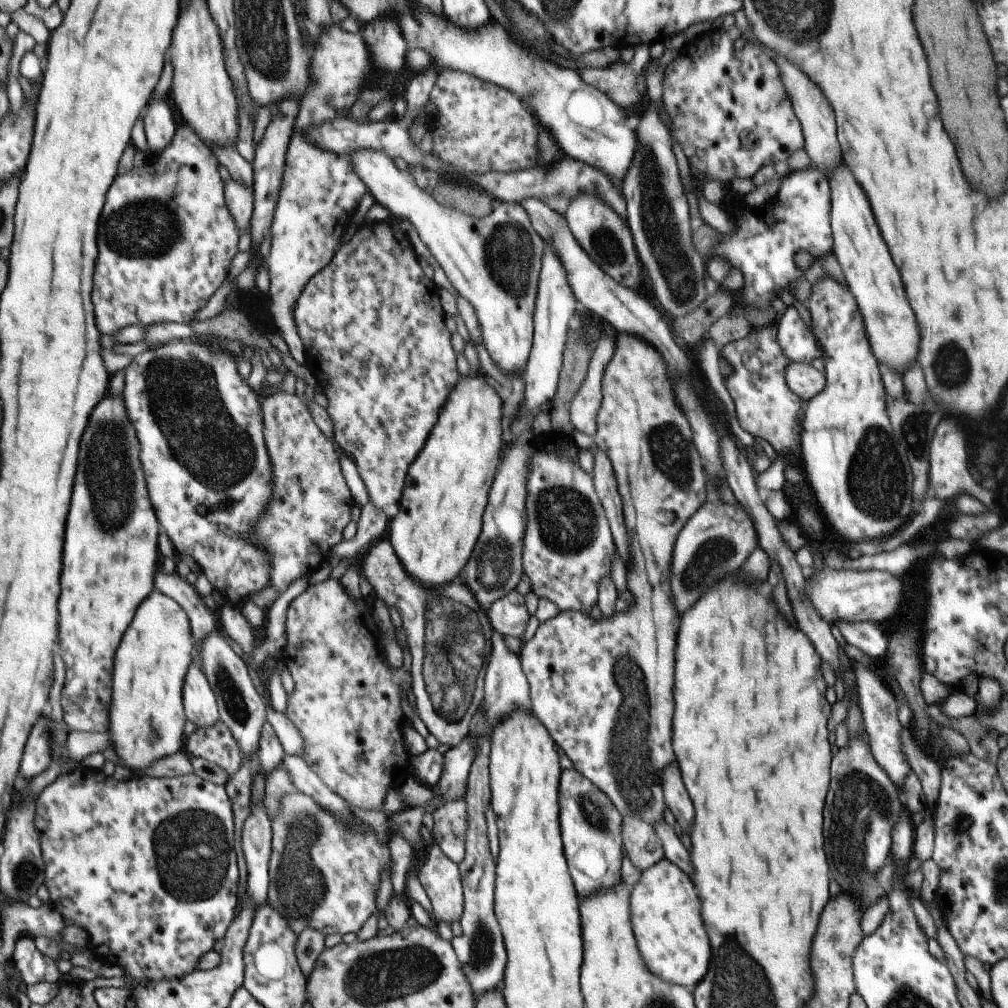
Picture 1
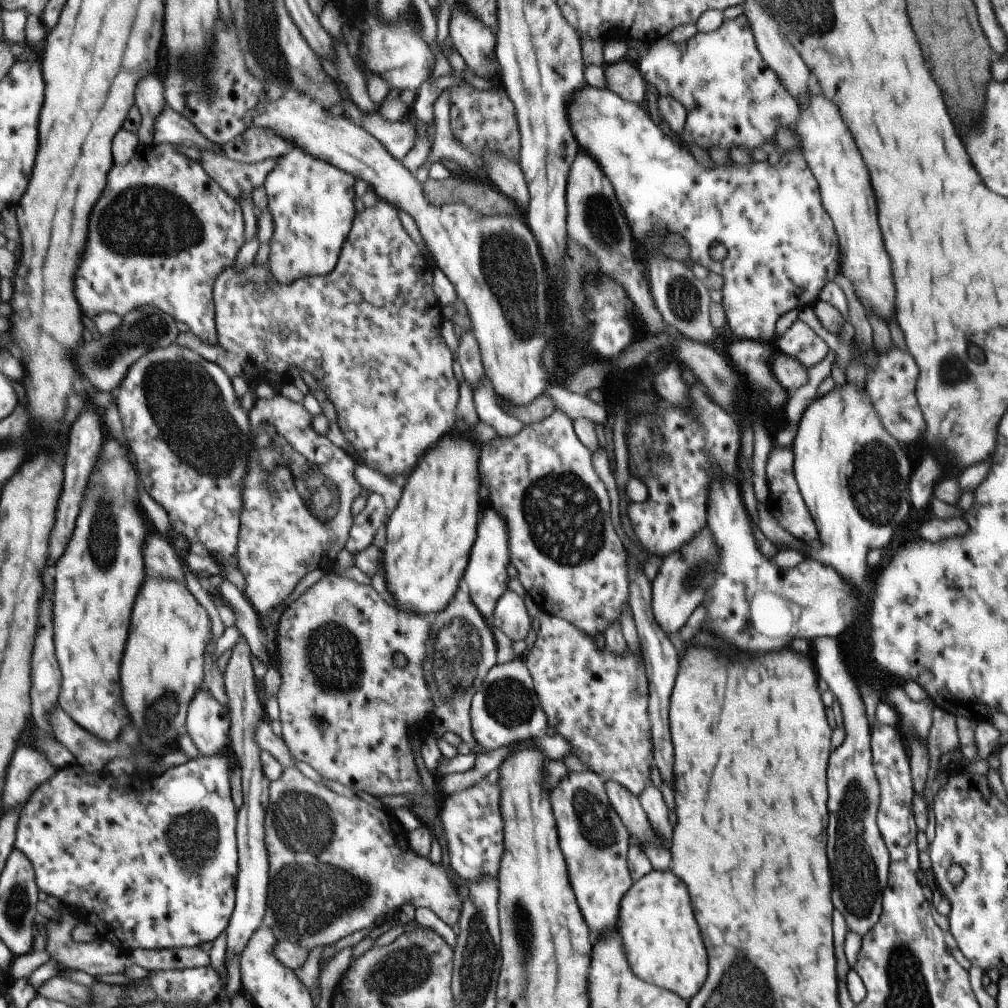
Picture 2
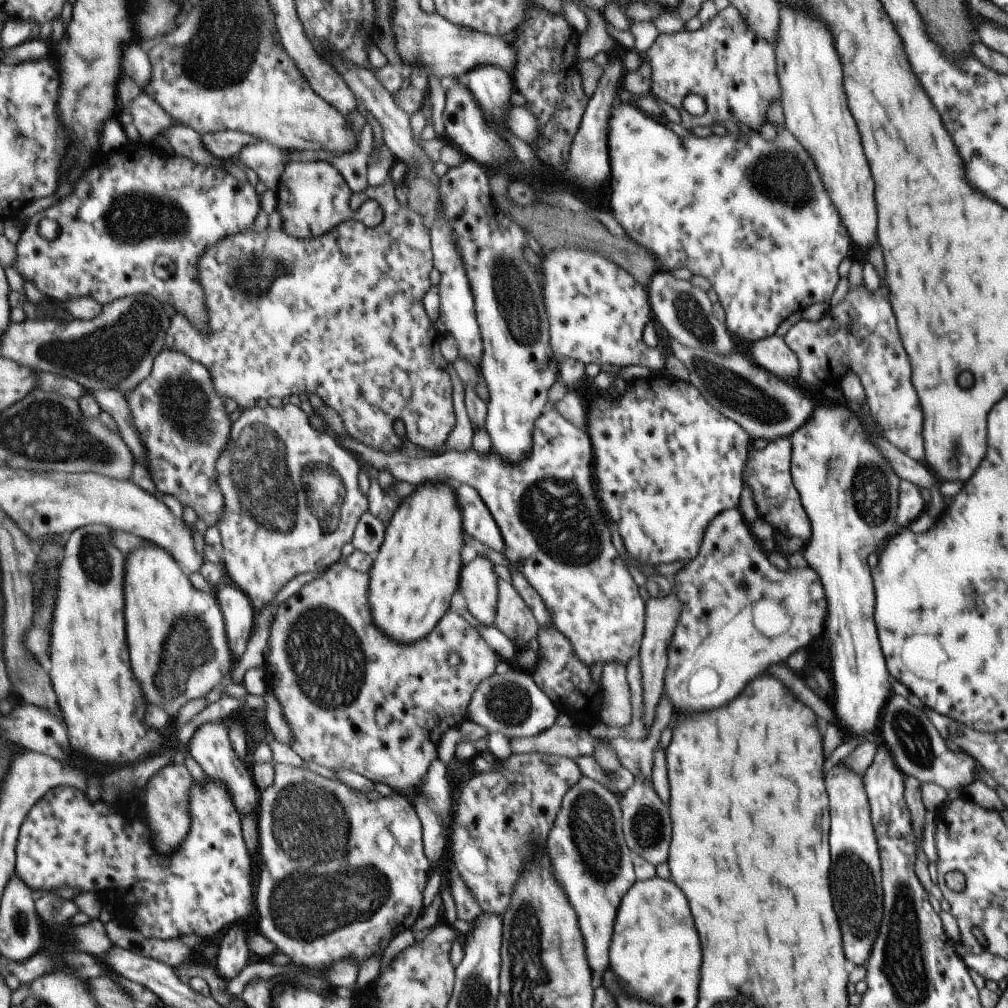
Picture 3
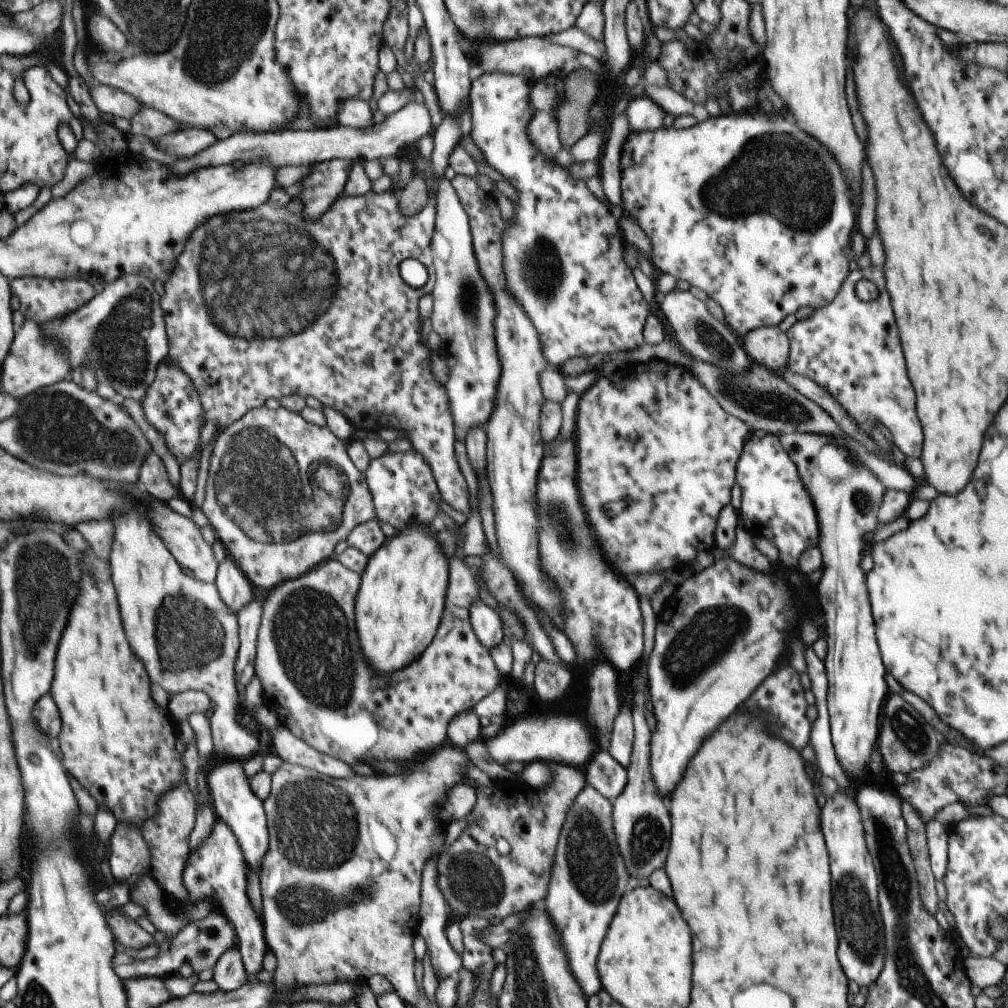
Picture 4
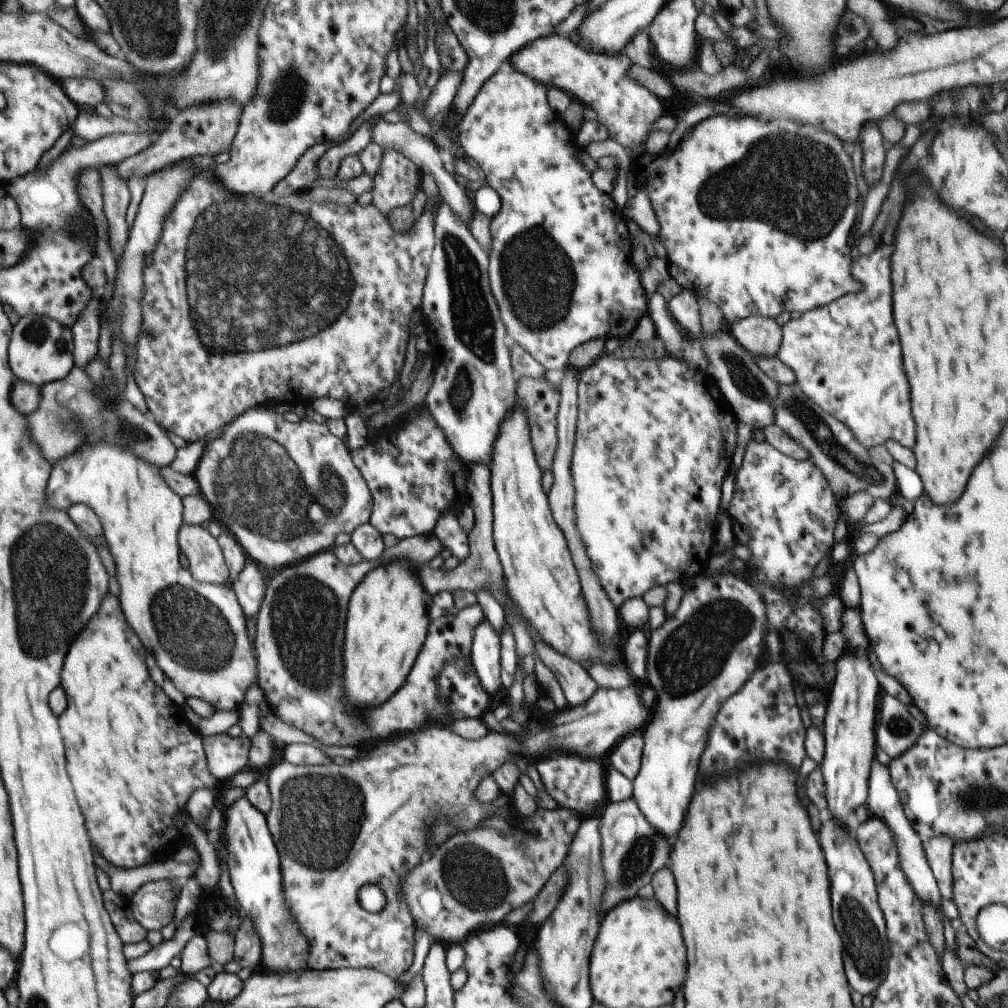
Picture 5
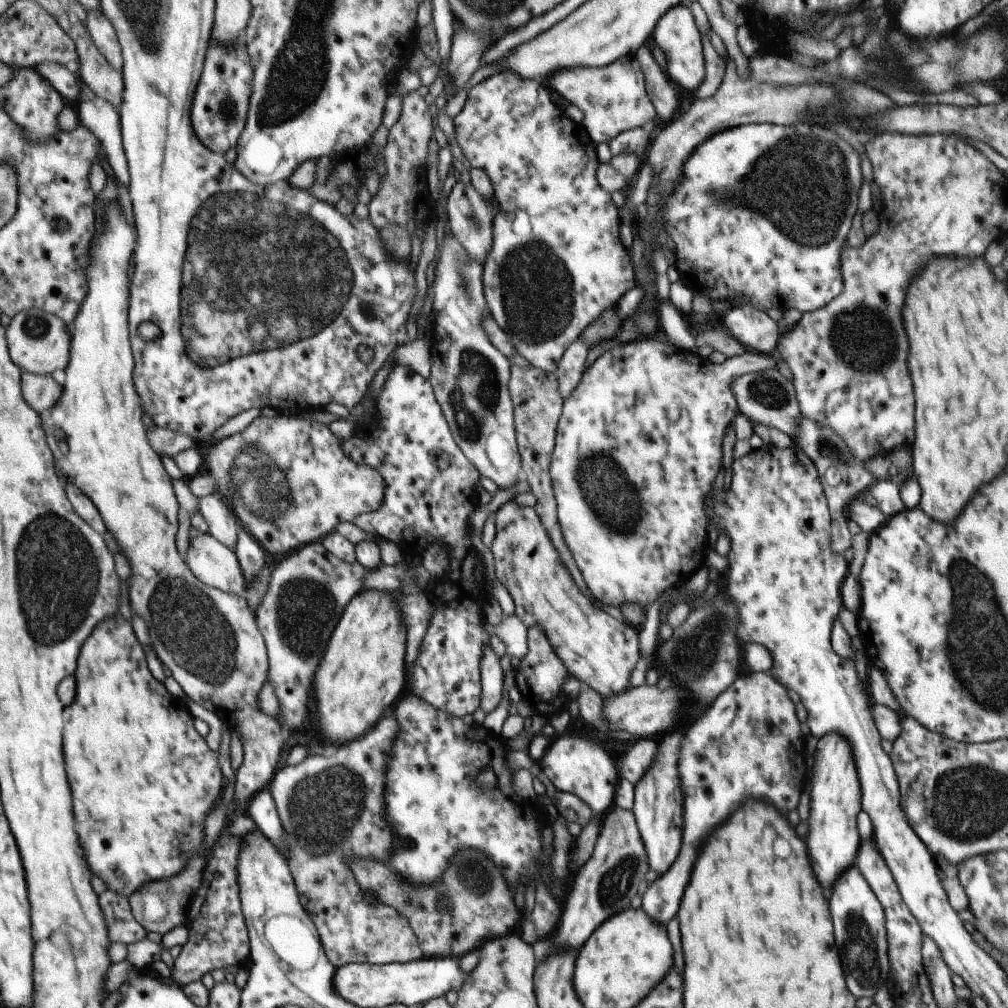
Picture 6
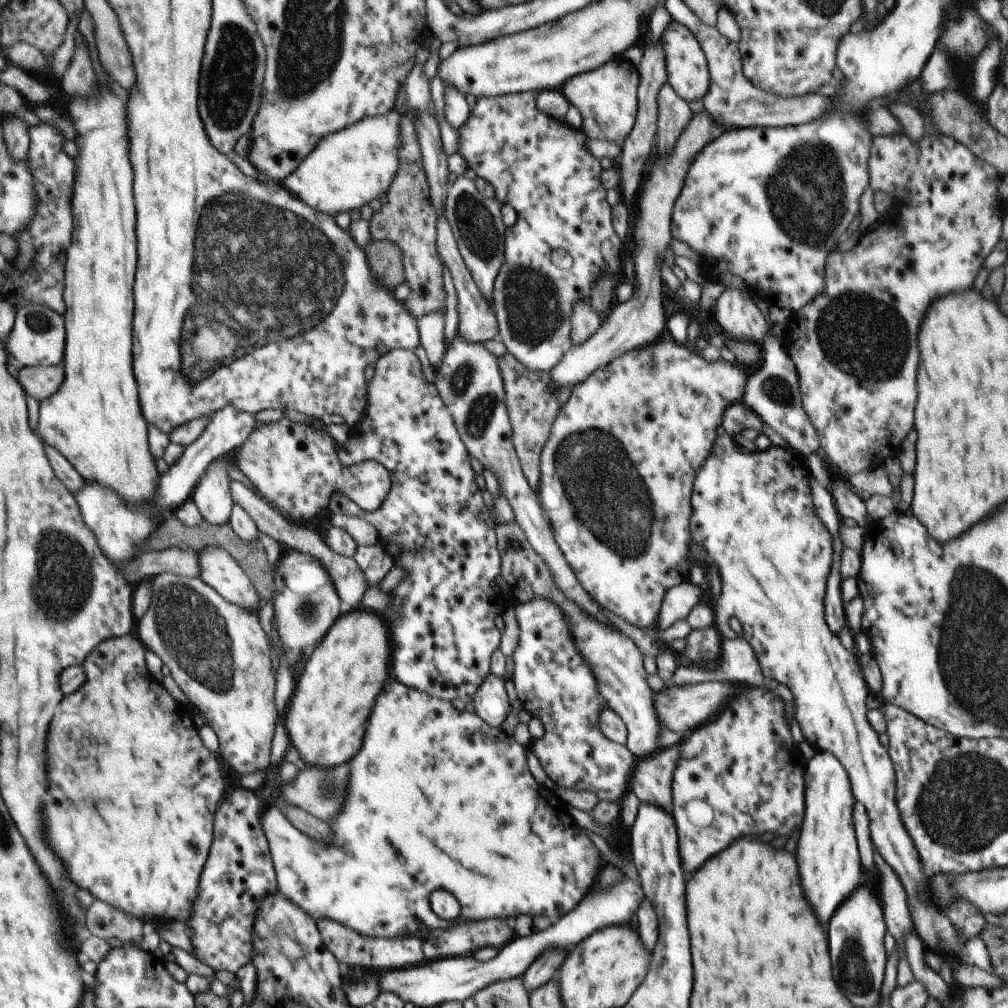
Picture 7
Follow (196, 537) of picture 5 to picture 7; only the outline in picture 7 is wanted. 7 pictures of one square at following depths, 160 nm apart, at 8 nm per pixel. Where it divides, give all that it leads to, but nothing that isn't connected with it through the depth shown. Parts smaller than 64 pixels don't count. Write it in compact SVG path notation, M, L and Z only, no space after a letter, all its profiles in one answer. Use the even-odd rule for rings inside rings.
M216 545L203 547L195 554L198 577L205 584L234 605L259 610L259 598L232 555Z

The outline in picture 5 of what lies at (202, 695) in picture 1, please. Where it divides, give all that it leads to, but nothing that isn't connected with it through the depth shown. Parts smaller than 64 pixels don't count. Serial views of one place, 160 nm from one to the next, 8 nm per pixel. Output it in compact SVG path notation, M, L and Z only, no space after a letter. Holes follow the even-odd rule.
M245 797L236 798L222 810L227 872L239 913L249 916L261 943L260 969L296 971L306 968L309 944L294 923L285 904L281 886L279 857L273 844L265 815Z

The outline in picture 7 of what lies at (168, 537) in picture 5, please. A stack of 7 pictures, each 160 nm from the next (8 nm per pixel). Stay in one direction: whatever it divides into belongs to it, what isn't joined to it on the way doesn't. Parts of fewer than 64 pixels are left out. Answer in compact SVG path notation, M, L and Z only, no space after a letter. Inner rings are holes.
M99 86L101 98L71 100L69 116L77 130L79 156L75 160L75 186L71 198L73 230L64 264L64 353L63 380L49 398L38 402L39 438L55 448L71 464L85 483L117 492L130 507L150 503L155 496L159 473L147 449L147 430L139 412L137 388L131 372L131 284L135 272L135 212L131 198L133 172L127 158L127 134L123 102ZM161 573L153 575L150 580L151 596L149 606L146 612L142 615L135 626L138 629L138 639L145 646L146 650L154 652L169 669L171 678L175 684L179 686L183 694L188 700L188 705L191 708L197 708L199 712L203 713L207 720L209 720L209 727L218 738L218 751L224 762L229 765L231 772L245 776L246 774L254 774L260 772L265 774L269 763L269 750L271 748L271 738L273 736L273 728L275 726L275 719L277 714L275 706L273 705L273 687L274 687L274 674L271 668L271 658L269 657L269 642L259 627L258 614L255 611L250 611L245 607L234 605L226 601L220 594L217 594L208 584L205 584L199 577L187 578L180 575L171 573Z

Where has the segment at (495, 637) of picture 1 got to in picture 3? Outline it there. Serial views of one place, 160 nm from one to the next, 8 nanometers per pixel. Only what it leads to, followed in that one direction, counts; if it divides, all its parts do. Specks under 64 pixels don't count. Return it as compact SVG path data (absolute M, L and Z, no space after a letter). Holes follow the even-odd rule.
M513 664L505 673L493 673L478 682L466 709L466 718L475 722L477 726L485 728L487 734L500 732L508 739L535 736L553 726L558 714L558 710L554 708L549 698L531 680L529 672Z

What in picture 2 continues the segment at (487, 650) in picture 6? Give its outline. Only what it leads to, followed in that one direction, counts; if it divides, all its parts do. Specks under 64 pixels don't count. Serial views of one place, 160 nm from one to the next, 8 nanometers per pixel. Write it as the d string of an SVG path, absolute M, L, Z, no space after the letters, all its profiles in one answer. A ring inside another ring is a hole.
M485 508L483 516L477 524L477 538L473 544L473 550L469 554L467 568L463 572L463 582L467 584L467 592L470 601L475 608L487 618L493 612L497 599L504 593L506 583L509 580L505 568L510 563L508 551L507 527L504 518L501 518L493 508Z

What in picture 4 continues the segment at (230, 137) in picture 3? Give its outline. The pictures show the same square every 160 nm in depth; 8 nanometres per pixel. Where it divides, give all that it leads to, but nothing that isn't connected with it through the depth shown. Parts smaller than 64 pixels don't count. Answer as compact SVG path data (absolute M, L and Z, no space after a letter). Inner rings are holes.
M187 126L185 129L179 129L171 136L163 136L157 140L157 146L165 150L167 154L179 156L193 156L208 146L211 146L217 139L209 129L198 129Z

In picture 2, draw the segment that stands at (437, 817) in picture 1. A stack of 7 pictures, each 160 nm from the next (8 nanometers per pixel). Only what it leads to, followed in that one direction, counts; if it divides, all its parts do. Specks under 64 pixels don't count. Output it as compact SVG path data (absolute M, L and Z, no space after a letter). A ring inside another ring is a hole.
M481 779L475 786L463 789L461 792L449 795L438 810L438 822L445 839L445 848L448 858L448 866L455 872L456 876L464 881L472 881L483 875L491 875L496 878L497 867L502 845L502 820L500 808L498 807L499 789L496 783L487 784Z

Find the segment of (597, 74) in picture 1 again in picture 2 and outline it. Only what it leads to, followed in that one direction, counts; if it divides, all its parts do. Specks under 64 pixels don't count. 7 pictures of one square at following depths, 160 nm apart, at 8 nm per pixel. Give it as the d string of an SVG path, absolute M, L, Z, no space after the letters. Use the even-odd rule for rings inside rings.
M625 58L602 67L607 89L625 102L644 105L647 84L642 79L635 62Z

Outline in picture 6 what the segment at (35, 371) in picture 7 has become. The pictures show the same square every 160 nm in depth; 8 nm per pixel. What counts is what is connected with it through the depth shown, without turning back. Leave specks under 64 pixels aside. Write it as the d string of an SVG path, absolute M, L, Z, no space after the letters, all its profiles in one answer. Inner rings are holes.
M20 371L20 391L23 400L38 414L45 414L60 396L61 386L49 375L34 375Z

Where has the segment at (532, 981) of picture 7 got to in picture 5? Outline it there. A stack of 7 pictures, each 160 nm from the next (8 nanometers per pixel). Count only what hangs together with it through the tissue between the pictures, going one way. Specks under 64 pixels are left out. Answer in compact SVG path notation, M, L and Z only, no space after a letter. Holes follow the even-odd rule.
M632 796L619 802L606 802L599 811L599 820L601 866L606 880L601 906L607 912L619 902L635 897L639 888L650 883L653 873L665 866L670 844L666 841L666 836L657 832L645 820Z

